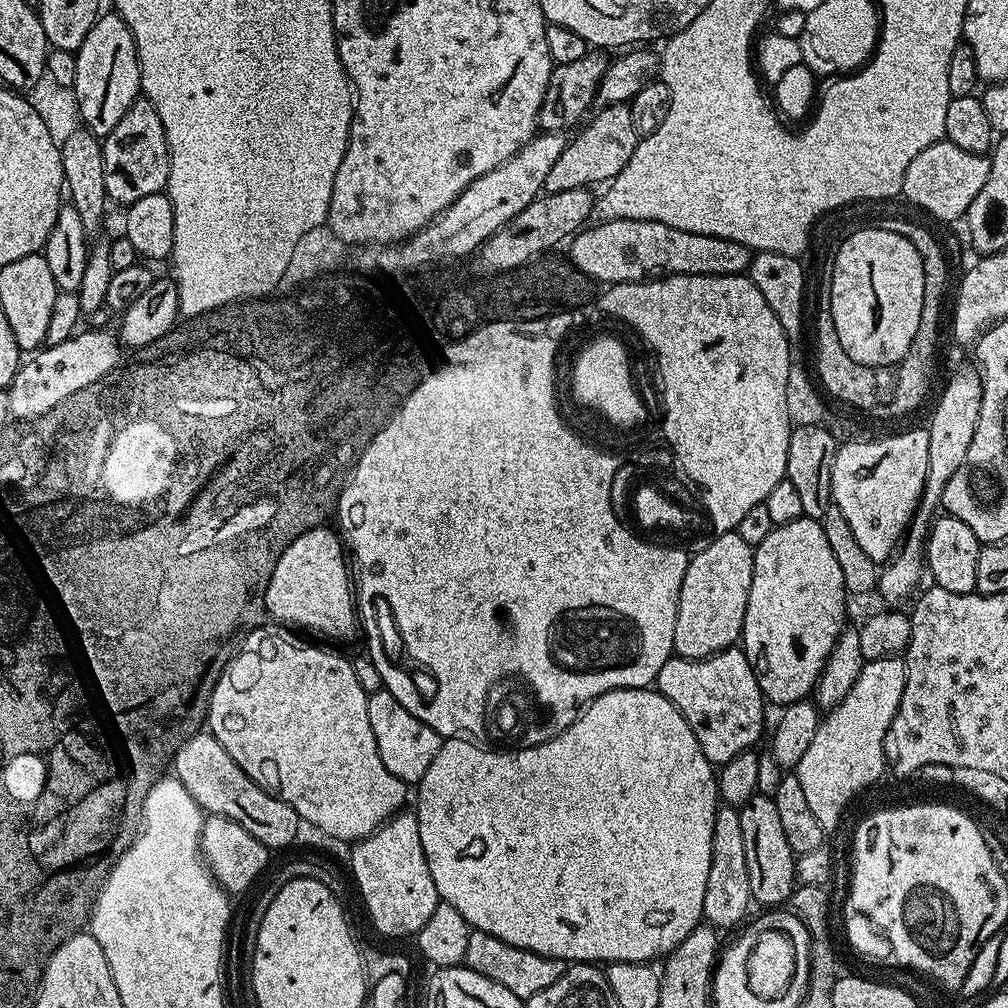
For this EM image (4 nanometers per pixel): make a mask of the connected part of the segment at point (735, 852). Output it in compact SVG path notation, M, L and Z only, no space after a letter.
M717 807L710 858L710 878L706 878L704 920L717 930L732 928L747 914L748 904L752 903L750 874L746 874L746 842L742 842L742 818L735 807Z

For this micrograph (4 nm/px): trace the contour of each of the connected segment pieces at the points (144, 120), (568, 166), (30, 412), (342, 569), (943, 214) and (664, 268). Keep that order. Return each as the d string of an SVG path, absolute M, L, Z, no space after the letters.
M138 98L122 114L118 126L103 137L104 153L102 162L106 170L106 194L113 205L127 206L138 202L138 198L146 198L149 194L164 192L168 186L170 174L170 158L166 130L162 126L162 118L158 118L158 110L150 101Z
M609 104L599 110L601 112L592 121L589 119L575 133L577 136L573 140L571 137L565 143L558 162L554 162L550 174L546 174L545 193L575 188L591 189L592 184L607 185L609 180L613 180L624 169L626 162L630 162L630 154L634 154L638 143L638 133L631 118L629 105Z
M77 331L61 344L50 344L41 347L35 354L29 355L21 363L16 377L8 385L9 417L16 422L36 420L42 414L54 410L58 402L66 402L70 394L82 390L82 386L90 386L90 382L98 382L113 368L117 367L121 345L117 337L108 332Z
M328 526L310 529L286 546L286 550L276 559L274 574L270 578L268 590L264 596L267 613L271 618L273 616L276 619L273 621L283 622L285 625L297 624L300 628L309 628L312 632L321 632L324 636L333 636L334 639L344 642L353 635L351 632L355 628L357 631L358 604L354 599L353 577L352 580L348 577L350 560L346 555L345 545L333 529L332 532Z
M947 138L934 146L926 146L910 166L906 166L904 175L903 199L908 199L916 208L929 212L936 220L956 220L965 215L978 195L978 190L986 186L986 178L990 178L990 159L987 155L962 150L962 146L954 146Z
M605 220L596 222L593 228L585 227L571 237L572 265L594 282L601 285L639 284L657 274L670 276L738 276L747 273L752 262L753 249L742 242L730 242L726 238L714 238L710 234L683 232L674 226L666 226L657 220Z

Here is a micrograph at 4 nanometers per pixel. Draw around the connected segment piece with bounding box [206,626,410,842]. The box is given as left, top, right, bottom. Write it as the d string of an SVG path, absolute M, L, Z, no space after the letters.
M261 626L255 632L243 637L239 645L240 655L236 658L236 664L228 667L228 676L224 676L216 683L212 691L212 701L208 703L206 717L207 727L214 739L224 747L224 756L237 769L245 772L250 779L260 788L264 788L272 796L276 796L282 802L286 802L300 815L305 825L313 824L320 832L333 836L336 840L348 840L355 842L365 840L370 834L377 832L380 827L393 816L397 815L405 807L404 799L409 799L409 785L403 784L386 766L382 766L382 758L378 758L378 742L374 742L374 730L370 730L370 718L366 715L369 693L358 686L358 678L354 678L352 660L339 652L327 652L324 648L300 648L300 640L296 636L287 636L285 629L280 626L268 628Z

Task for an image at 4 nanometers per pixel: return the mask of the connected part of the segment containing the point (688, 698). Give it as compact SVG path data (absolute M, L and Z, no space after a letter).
M733 646L716 652L701 660L687 660L685 656L671 655L658 670L654 681L655 691L661 692L675 708L686 718L690 730L694 730L694 738L698 738L698 746L702 746L702 754L714 766L730 762L730 758L738 758L738 754L755 749L760 735L764 732L764 707L766 701L758 686L758 678L754 678L754 670L746 658L743 647Z

